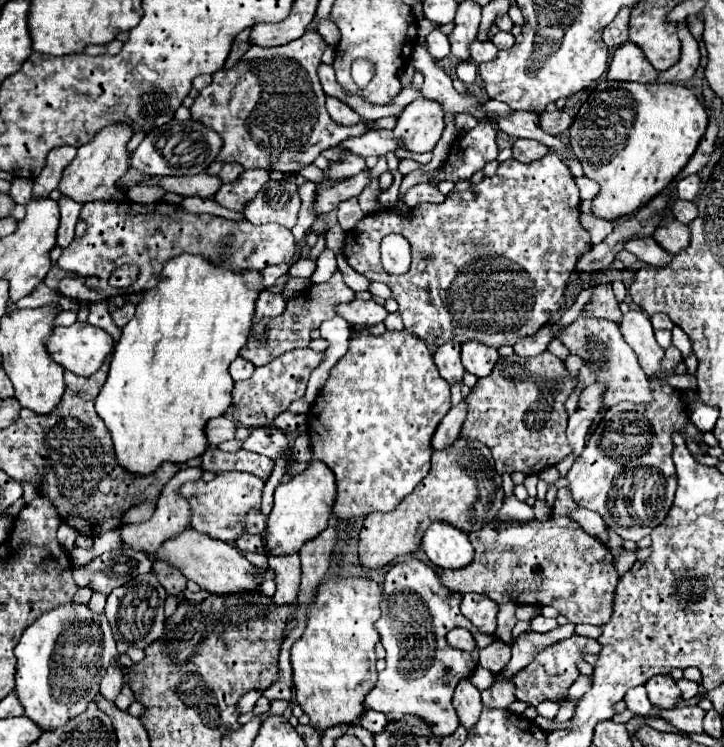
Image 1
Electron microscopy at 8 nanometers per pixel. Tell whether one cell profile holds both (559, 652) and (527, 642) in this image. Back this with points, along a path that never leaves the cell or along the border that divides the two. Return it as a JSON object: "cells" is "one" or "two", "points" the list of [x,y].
{"cells":"two","points":[[522,670],[534,660],[536,655],[544,651],[546,647],[550,647],[550,645],[554,645],[558,641],[569,639],[575,634]]}

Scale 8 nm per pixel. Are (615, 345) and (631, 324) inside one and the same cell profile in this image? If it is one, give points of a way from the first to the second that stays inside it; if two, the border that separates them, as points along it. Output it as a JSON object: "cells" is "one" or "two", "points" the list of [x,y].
{"cells":"two","points":[[619,324],[624,341],[633,349],[642,371],[649,378]]}

